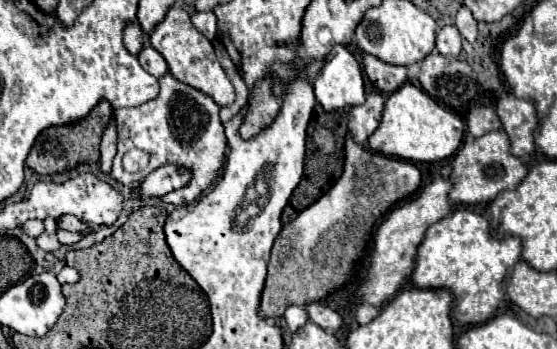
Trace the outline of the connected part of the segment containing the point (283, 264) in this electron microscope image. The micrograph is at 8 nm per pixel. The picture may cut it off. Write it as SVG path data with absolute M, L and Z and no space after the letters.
M346 142L344 152L344 172L338 182L278 234L260 296L262 316L282 316L290 304L304 306L344 286L354 276L354 264L364 254L372 226L394 202L410 196L420 186L418 168L406 160L368 152L356 142Z

